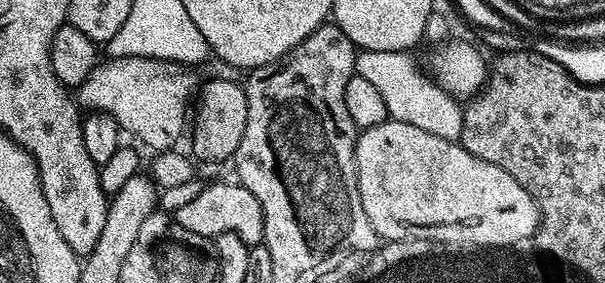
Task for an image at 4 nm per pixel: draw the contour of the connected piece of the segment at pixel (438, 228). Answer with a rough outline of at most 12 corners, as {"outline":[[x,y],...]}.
{"outline":[[356,138],[381,241],[520,246],[534,198],[455,140]]}

